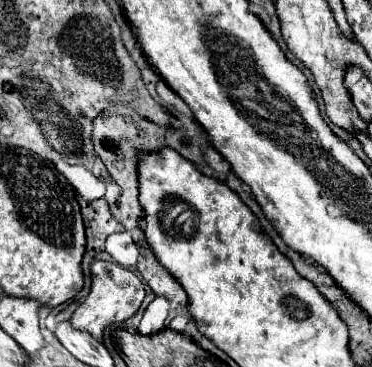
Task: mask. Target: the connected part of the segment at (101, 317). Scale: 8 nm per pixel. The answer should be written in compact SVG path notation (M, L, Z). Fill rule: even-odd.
M97 260L91 264L91 292L71 316L71 326L95 336L95 340L101 342L105 328L129 320L139 310L143 298L145 298L145 286L137 274L115 262Z

